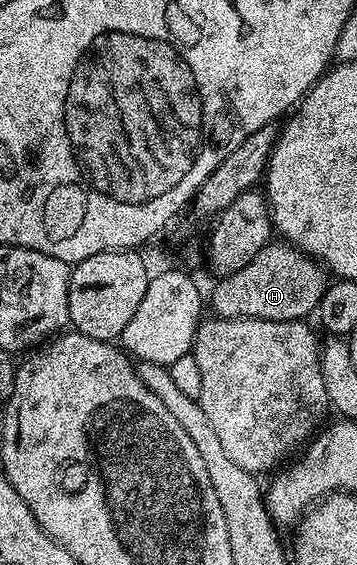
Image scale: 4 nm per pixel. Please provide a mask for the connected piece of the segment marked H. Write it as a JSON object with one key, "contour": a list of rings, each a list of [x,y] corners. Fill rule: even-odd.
{"contour":[[[271,243],[261,249],[248,263],[232,275],[215,280],[214,290],[208,293],[208,305],[220,317],[255,317],[269,321],[301,321],[309,318],[317,310],[320,299],[328,284],[328,273],[313,257],[302,252],[296,245],[289,243]]]}

